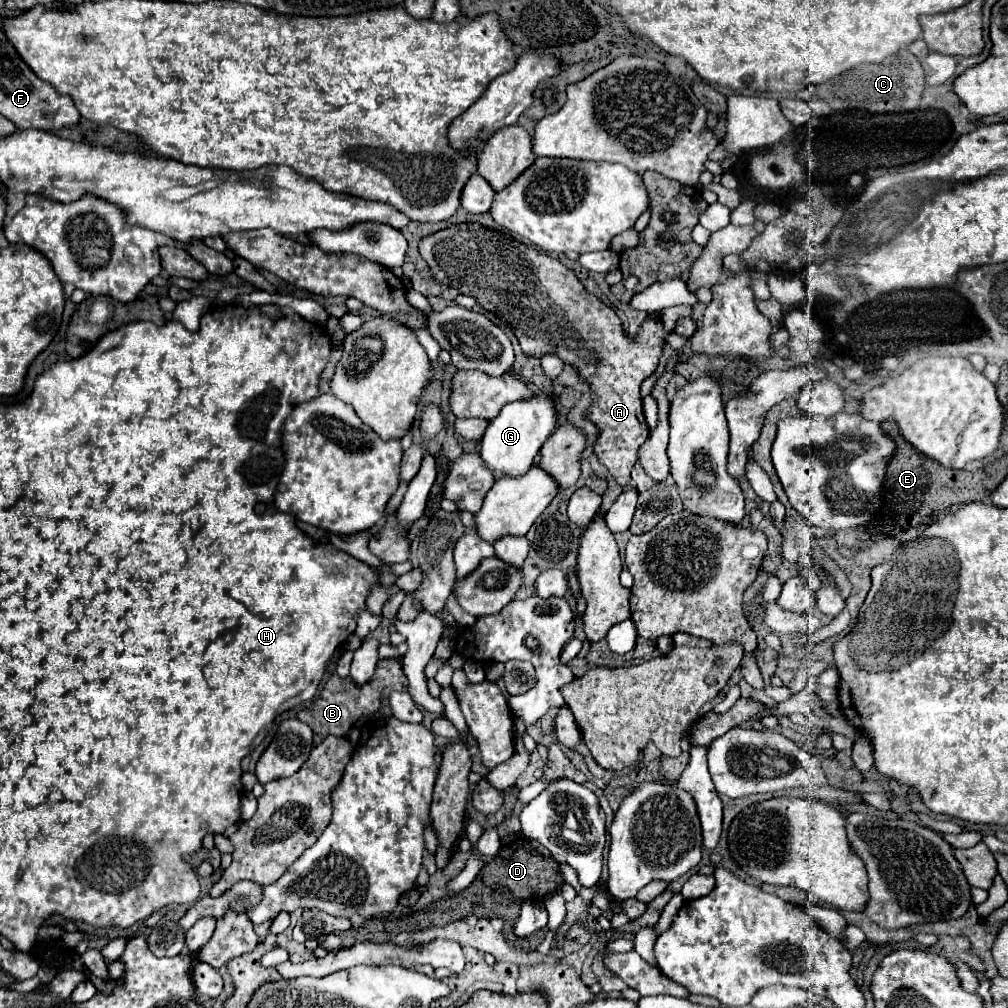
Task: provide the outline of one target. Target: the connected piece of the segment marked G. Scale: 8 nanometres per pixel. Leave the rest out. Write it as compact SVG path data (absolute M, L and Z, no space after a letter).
M538 392L528 400L520 400L520 402L512 402L508 406L504 406L500 410L500 414L488 424L488 428L482 434L480 444L478 444L478 452L480 452L480 458L486 464L486 468L490 472L494 472L494 476L518 478L518 476L526 474L530 470L530 466L534 464L534 458L540 452L542 444L554 430L556 414L558 414L558 410L556 410L554 398L544 392Z

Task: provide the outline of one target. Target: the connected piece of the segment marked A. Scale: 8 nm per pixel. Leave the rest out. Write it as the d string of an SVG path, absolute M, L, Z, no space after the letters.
M482 224L448 226L420 240L420 256L426 260L432 276L440 284L456 288L460 294L472 296L484 310L496 314L502 322L506 322L520 340L524 354L534 358L554 354L564 364L570 364L578 372L580 380L586 382L592 390L592 404L586 410L586 418L594 422L600 432L594 442L594 454L598 456L600 464L608 468L616 484L626 486L630 482L630 470L636 464L636 452L650 434L650 428L642 412L640 384L658 368L666 336L680 318L692 316L692 306L674 306L650 314L632 340L622 330L622 322L616 316L616 312L602 300L598 300L594 294L590 294L572 270L568 270L556 258L542 254L532 246L516 242L512 236L504 232L486 228Z

